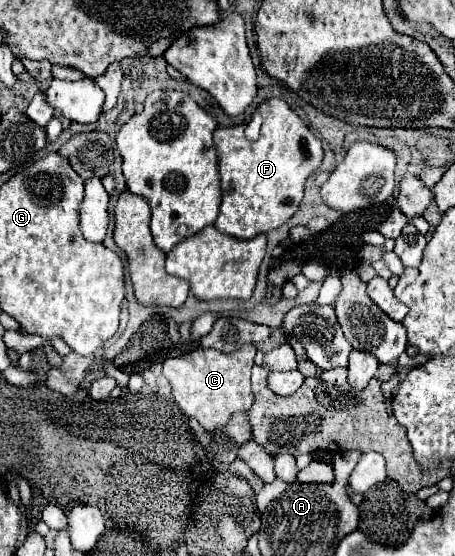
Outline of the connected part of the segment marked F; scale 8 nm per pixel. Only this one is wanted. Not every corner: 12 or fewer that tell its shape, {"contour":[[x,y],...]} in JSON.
{"contour":[[282,100],[260,138],[216,128],[222,206],[240,240],[298,210],[320,138]]}

